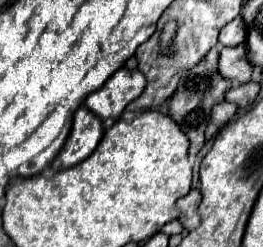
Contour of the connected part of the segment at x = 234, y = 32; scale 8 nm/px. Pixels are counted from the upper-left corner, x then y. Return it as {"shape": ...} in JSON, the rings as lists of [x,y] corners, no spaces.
{"shape":[[[240,16],[222,28],[220,42],[222,42],[222,46],[238,46],[238,44],[246,42],[246,28],[244,28],[244,20]]]}

